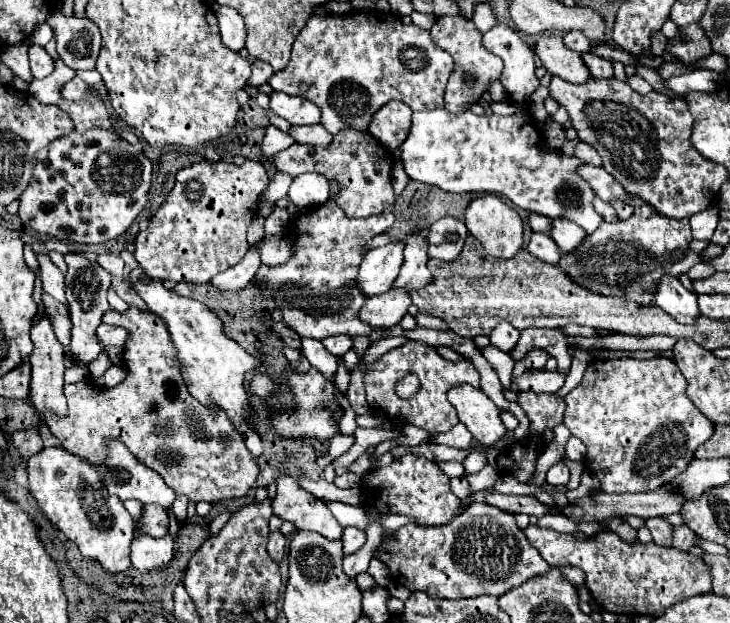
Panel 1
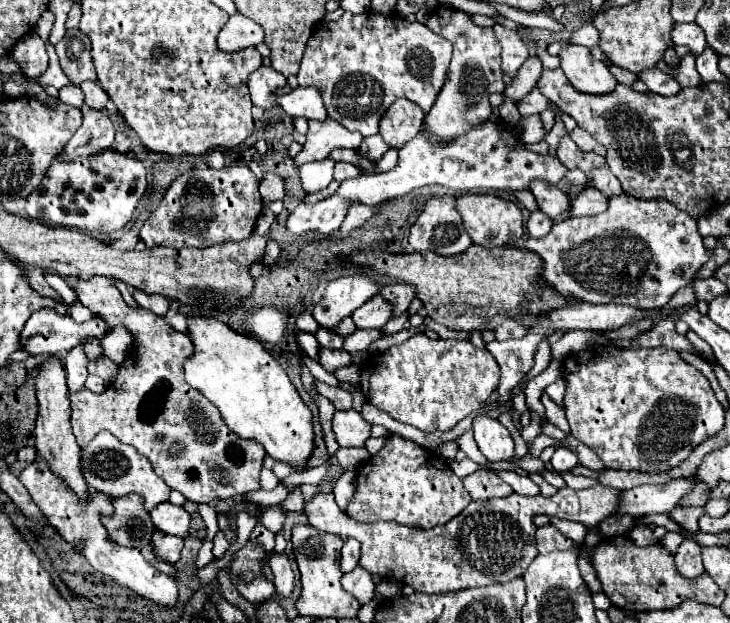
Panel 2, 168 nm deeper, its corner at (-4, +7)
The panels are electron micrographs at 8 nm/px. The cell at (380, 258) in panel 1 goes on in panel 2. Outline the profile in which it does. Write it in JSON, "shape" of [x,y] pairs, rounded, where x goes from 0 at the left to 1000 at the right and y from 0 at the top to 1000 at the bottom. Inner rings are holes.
{"shape":[[[501,440],[455,449],[444,465],[441,478],[427,494],[427,507],[436,517],[436,526],[455,530],[466,520],[466,514],[479,507],[490,491],[496,491],[504,478],[515,472],[515,449]]]}

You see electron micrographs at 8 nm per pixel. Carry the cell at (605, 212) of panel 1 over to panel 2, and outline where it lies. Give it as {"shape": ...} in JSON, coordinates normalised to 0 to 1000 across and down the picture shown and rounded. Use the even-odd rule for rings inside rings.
{"shape":[[[803,302],[789,318],[784,318],[784,347],[822,343],[833,334],[833,318],[814,302]]]}

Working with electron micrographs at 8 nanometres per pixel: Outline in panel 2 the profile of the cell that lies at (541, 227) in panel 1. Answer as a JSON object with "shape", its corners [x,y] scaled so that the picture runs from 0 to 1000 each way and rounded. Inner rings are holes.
{"shape":[[[712,305],[712,311],[704,311],[704,318],[721,334],[721,337],[734,337],[737,334],[737,327],[734,327],[734,321],[729,318],[729,311],[726,311],[726,305]]]}

